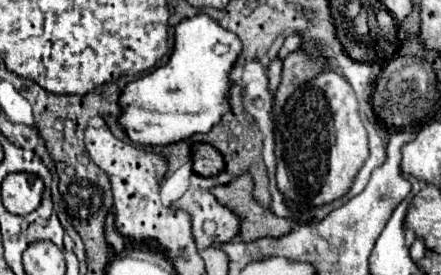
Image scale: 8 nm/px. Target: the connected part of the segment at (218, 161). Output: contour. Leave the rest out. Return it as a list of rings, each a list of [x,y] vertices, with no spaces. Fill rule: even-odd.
[[[196,143],[192,145],[192,169],[196,175],[212,177],[224,169],[224,159],[212,145]]]

